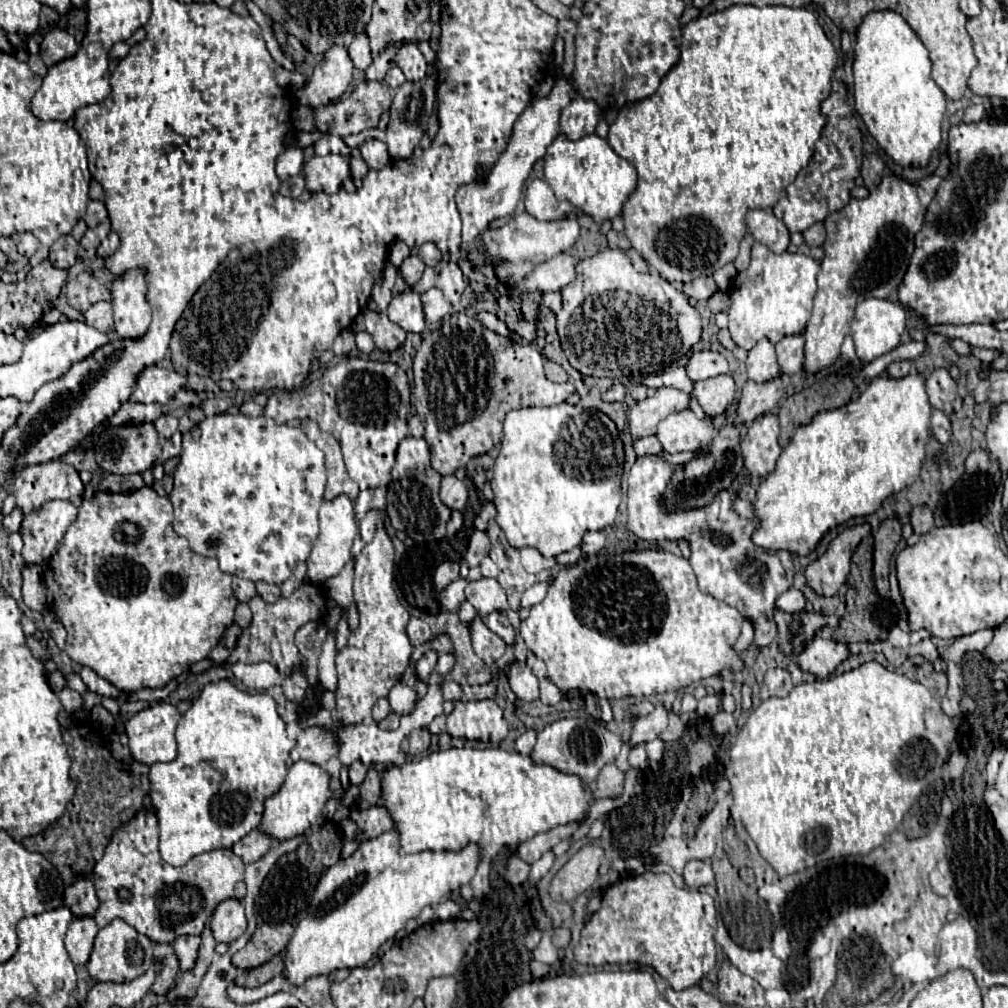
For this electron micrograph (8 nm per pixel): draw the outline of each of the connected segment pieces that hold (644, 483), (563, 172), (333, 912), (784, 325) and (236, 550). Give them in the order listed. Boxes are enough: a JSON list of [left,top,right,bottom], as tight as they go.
[[627,455,795,647],[543,133,637,223],[285,829,481,985],[729,243,819,351],[169,415,325,585]]

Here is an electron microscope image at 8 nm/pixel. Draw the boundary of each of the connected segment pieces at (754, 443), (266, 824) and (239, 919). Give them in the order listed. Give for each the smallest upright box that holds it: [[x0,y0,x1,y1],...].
[[741,413,781,477],[259,761,331,841],[209,897,247,943]]

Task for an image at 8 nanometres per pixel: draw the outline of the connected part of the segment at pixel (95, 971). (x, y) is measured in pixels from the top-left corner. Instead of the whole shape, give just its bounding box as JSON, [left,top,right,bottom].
[87,919,145,983]

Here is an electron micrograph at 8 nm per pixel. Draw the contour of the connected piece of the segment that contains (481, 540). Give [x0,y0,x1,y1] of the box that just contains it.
[465,531,489,567]

